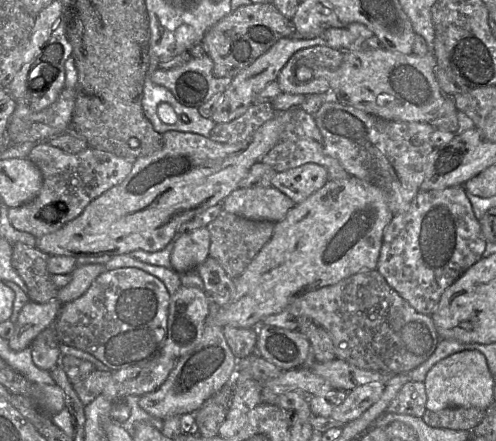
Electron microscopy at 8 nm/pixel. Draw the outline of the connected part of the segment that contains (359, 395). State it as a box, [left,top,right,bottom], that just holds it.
[330,382,385,425]

